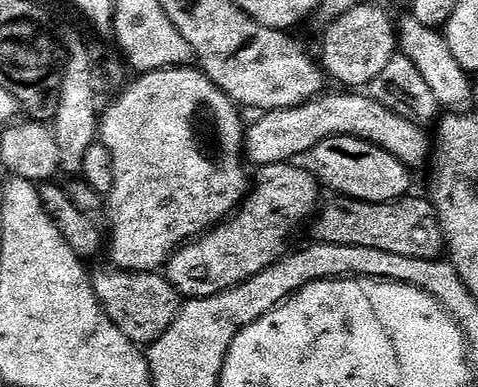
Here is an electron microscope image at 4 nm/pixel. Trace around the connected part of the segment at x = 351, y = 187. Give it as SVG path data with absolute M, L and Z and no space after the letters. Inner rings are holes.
M332 136L319 142L319 146L313 148L312 160L311 168L318 181L324 187L326 184L331 191L337 192L333 194L338 197L382 204L383 202L401 200L410 195L411 169L403 162L399 162L399 158L387 154L387 150L366 140L360 140L354 136Z

